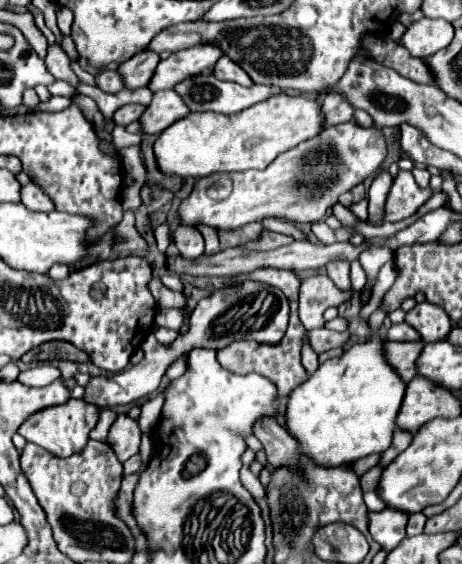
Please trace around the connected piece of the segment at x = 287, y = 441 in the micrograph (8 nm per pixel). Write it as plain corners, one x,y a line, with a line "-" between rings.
260,420
254,426
254,436
264,444
268,462
274,468
280,468
280,464
294,464
296,456
300,456
298,442
292,436
288,436
288,432
276,420

